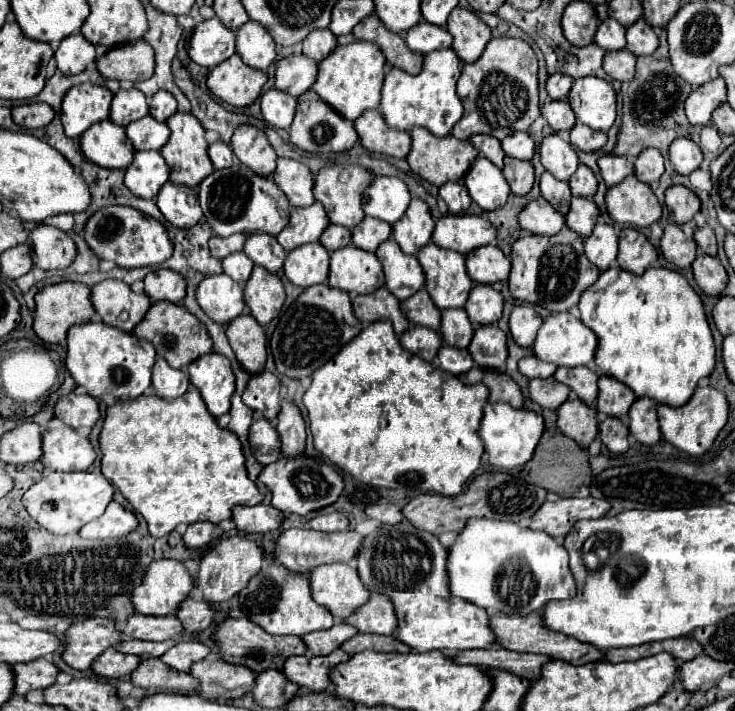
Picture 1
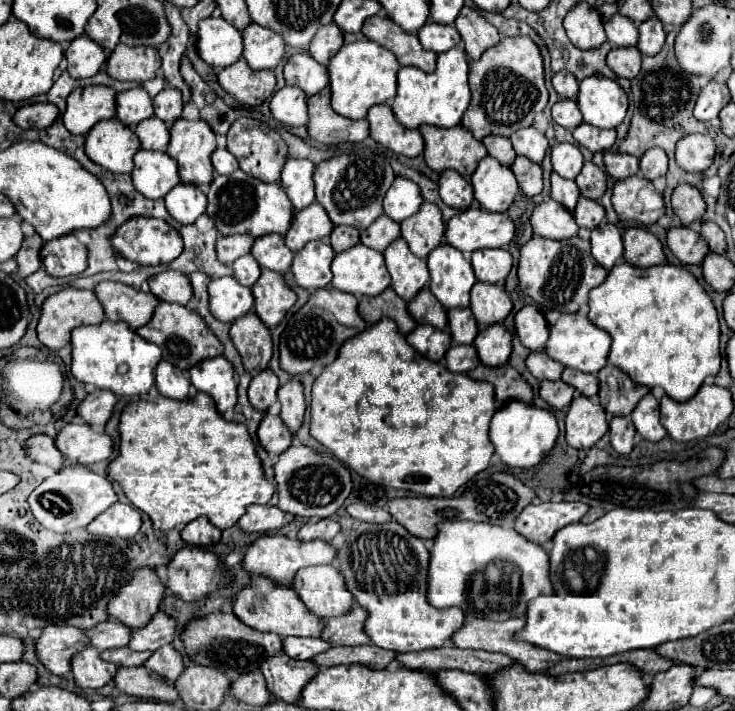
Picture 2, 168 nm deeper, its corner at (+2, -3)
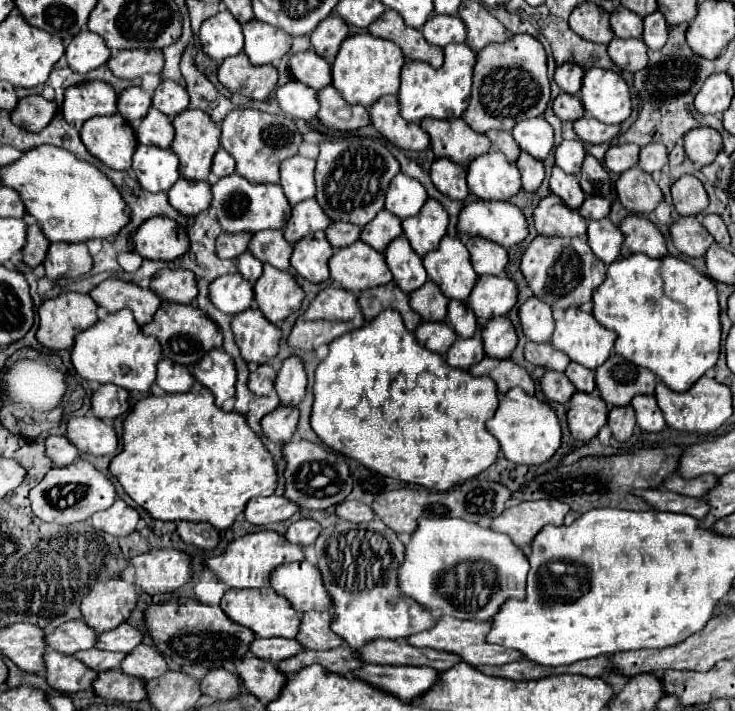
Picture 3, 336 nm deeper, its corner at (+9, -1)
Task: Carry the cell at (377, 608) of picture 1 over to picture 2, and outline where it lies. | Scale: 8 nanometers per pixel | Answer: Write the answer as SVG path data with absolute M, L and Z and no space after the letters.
M357 604L347 614L337 616L337 618L329 618L321 638L329 640L333 646L371 644L371 638L365 632L365 620L367 620L367 616L369 616L367 610Z

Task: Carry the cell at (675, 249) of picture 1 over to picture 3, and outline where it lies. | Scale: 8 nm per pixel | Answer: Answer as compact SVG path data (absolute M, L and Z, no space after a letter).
M680 216L670 226L670 238L674 246L690 258L704 256L706 250L714 244L712 234L696 220L696 216Z

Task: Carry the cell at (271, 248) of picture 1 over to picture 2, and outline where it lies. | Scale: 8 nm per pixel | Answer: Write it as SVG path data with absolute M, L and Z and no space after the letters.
M275 234L257 238L251 246L251 254L261 268L269 268L279 274L285 274L291 268L291 260L293 260L293 252L283 244L283 236L275 236Z

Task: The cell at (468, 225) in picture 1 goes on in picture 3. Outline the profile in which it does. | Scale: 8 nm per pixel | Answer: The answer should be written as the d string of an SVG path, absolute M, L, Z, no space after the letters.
M476 200L460 212L458 230L460 236L482 236L510 248L528 236L528 222L524 212L510 202Z

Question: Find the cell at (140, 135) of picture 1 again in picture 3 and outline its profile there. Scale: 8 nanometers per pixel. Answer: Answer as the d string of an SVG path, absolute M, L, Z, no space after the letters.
M150 108L150 112L144 116L142 124L136 130L140 144L154 144L158 148L170 148L174 140L174 126L172 120L166 118L166 114L160 114L160 110Z

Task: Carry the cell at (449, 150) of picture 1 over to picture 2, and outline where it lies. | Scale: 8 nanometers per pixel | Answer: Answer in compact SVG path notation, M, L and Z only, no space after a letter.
M425 124L423 128L419 128L419 132L425 140L425 164L439 174L451 168L469 178L475 172L479 160L487 156L483 144L461 126L443 130Z

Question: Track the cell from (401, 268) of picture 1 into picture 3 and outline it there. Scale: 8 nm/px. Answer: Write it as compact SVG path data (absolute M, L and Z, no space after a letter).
M406 236L392 240L388 244L384 256L386 256L388 268L394 274L396 284L406 294L414 292L416 288L420 288L428 280L426 270L422 266L422 258L416 256L416 252L410 248L410 242L408 242Z

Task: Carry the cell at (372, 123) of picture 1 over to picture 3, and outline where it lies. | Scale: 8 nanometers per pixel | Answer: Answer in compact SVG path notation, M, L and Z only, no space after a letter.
M384 96L374 106L370 106L372 126L388 138L392 144L404 150L424 150L430 144L430 136L420 128L420 124L404 122L400 116L400 104L396 96Z

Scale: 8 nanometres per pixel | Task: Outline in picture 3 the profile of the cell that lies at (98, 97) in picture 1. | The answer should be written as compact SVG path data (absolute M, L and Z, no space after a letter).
M92 80L74 84L64 94L62 114L72 124L82 124L88 118L114 114L116 112L116 92L108 82Z

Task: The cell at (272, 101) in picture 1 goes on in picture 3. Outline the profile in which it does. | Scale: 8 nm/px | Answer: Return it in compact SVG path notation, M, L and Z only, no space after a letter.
M290 80L288 84L280 86L276 90L276 100L282 112L286 112L292 118L302 118L302 120L316 118L318 108L320 108L316 90L298 80Z

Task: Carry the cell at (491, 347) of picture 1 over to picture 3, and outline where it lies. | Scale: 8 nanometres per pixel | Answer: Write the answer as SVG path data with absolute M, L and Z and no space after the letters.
M506 316L488 320L488 324L482 328L482 338L484 338L484 350L492 358L510 358L512 350L518 344L516 330L510 318Z

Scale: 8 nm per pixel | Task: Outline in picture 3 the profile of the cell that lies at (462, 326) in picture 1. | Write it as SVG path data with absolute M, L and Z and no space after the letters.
M450 300L450 304L448 304L448 322L460 338L470 338L476 332L476 316L466 302Z

